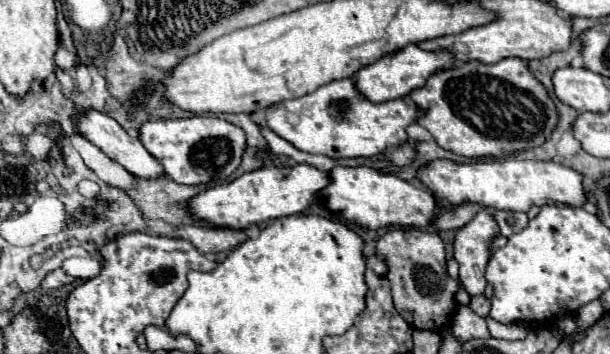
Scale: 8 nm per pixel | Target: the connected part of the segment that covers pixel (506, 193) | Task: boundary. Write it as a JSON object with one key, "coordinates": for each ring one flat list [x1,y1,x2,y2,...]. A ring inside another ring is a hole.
{"coordinates":[[432,160,416,170,416,178,422,182,424,188,428,188,428,192,432,192,436,202,446,210,454,210,464,202,480,204,484,208,494,208,494,210,516,210,516,212,528,212,532,204,582,206,586,202,582,174,556,162,490,160,490,162,458,164,452,160]]}

